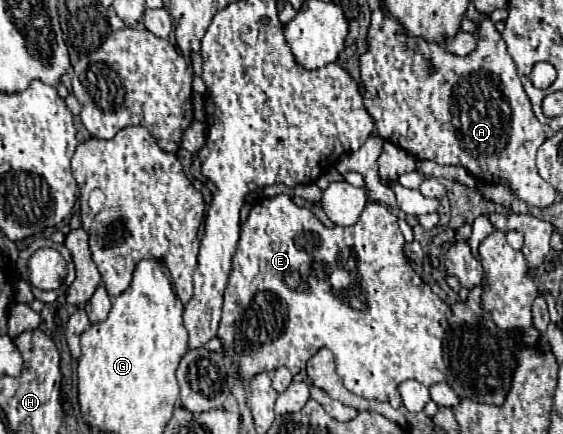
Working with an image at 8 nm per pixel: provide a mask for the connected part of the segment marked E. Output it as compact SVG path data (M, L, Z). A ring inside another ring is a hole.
M276 195L276 197L266 197L252 205L250 215L246 223L242 225L240 231L240 243L238 251L234 255L232 263L232 275L228 281L228 287L224 291L224 307L222 307L222 321L218 327L218 339L222 343L224 357L230 359L230 365L238 371L238 375L244 381L250 381L258 373L274 373L278 367L290 369L292 375L298 371L306 369L306 361L322 347L328 347L336 355L336 373L344 381L344 387L352 391L358 397L364 399L376 399L376 401L392 401L398 397L398 385L406 379L416 379L424 385L434 385L446 379L446 365L442 359L442 339L446 331L446 313L442 311L442 299L432 293L430 285L424 283L418 273L410 267L406 255L404 255L404 235L398 229L396 215L388 205L382 203L368 203L366 209L362 211L360 219L352 227L326 227L320 223L320 219L308 209L308 207L298 207L290 195ZM340 253L350 253L350 267L346 267L340 259Z

